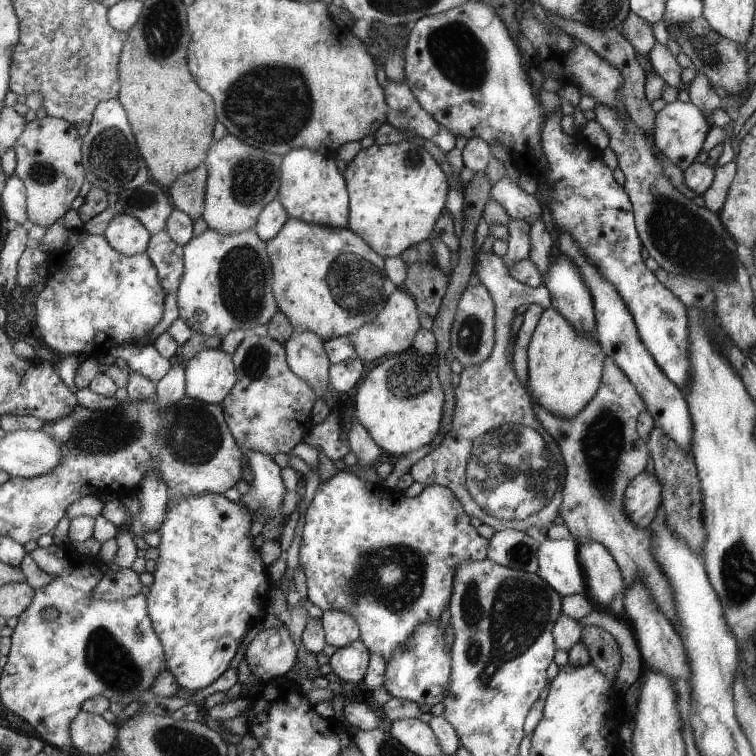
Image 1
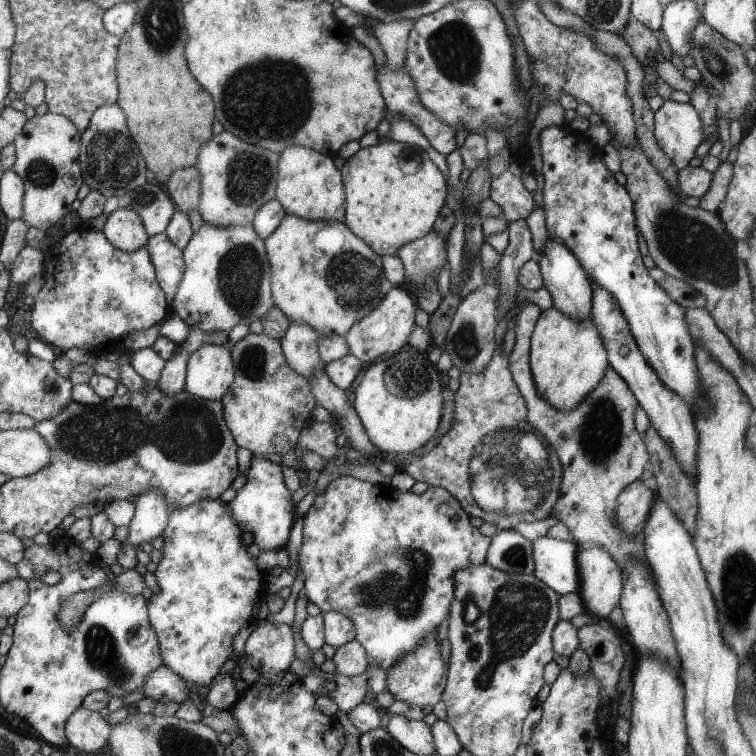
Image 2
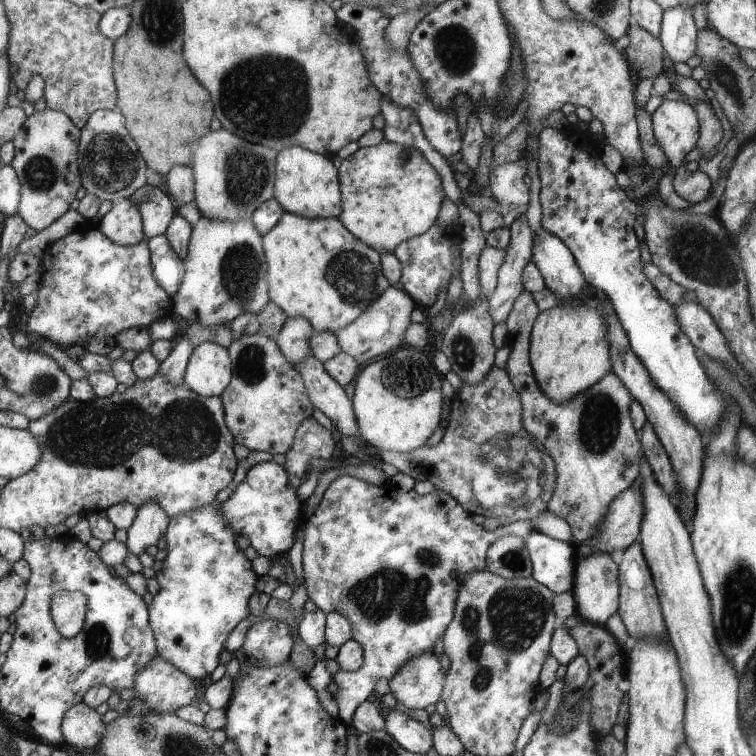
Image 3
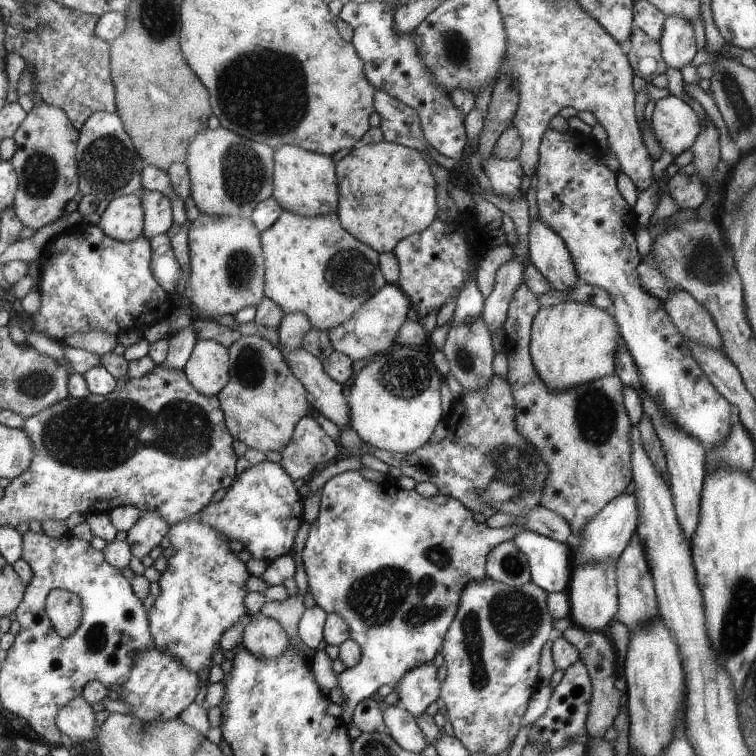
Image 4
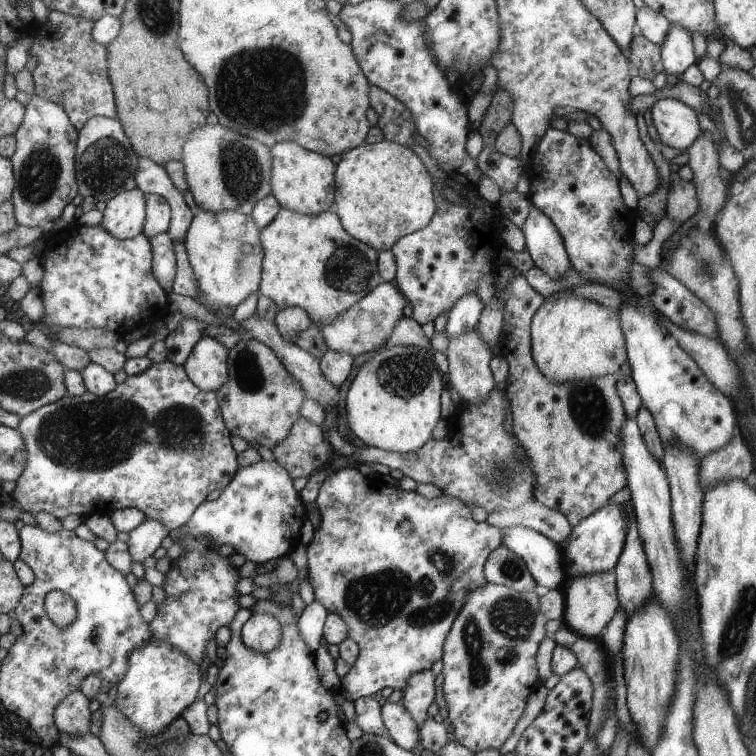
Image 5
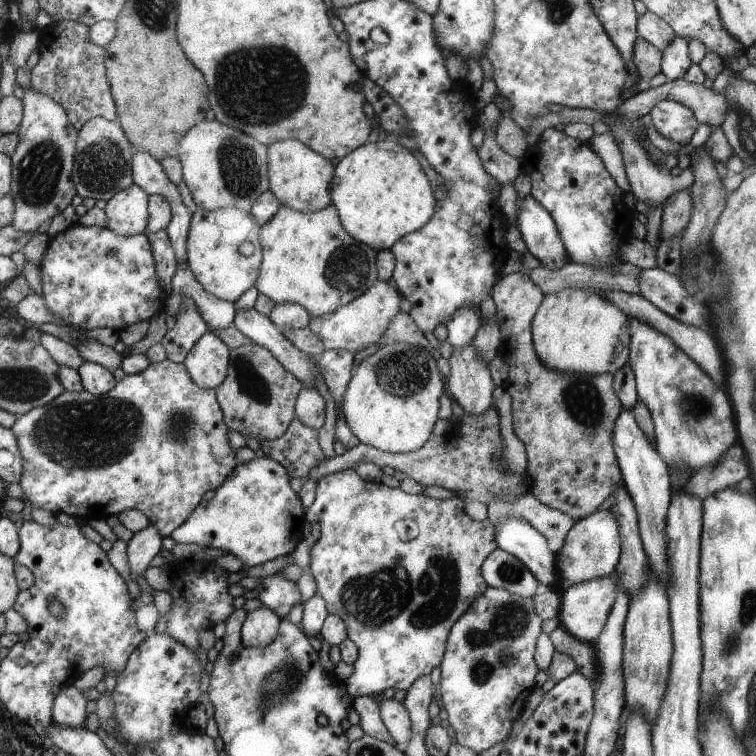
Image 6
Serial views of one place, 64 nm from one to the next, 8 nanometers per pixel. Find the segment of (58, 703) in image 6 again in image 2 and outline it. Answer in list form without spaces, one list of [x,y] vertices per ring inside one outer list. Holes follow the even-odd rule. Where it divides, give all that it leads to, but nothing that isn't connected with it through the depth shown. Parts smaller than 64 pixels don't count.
[[[82,705],[67,718],[66,740],[69,746],[85,752],[97,753],[109,741],[111,726],[97,712],[87,710]]]

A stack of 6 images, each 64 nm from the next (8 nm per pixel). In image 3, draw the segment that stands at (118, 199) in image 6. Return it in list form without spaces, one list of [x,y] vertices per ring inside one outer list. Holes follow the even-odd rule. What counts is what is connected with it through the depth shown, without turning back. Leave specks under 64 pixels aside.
[[[128,198],[113,202],[97,227],[111,242],[122,247],[134,245],[145,238],[142,215]]]

